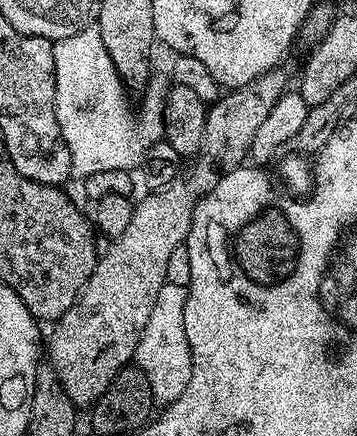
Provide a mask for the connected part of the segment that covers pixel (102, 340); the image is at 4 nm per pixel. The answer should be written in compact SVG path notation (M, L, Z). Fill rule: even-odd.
M277 67L266 71L262 75L258 75L258 79L254 79L250 83L246 83L242 87L225 92L220 100L215 102L208 109L208 118L206 119L206 131L202 135L202 147L197 151L195 157L191 158L181 168L178 175L174 175L174 179L170 179L170 183L161 189L153 189L145 192L145 197L141 201L137 200L132 206L132 214L130 215L130 223L126 226L126 231L122 231L122 235L118 235L111 242L112 245L108 250L99 254L94 271L90 275L90 279L84 285L84 290L80 292L80 297L77 301L68 308L63 315L58 318L51 326L52 338L47 338L46 341L46 357L50 362L52 369L58 375L58 379L62 383L62 387L66 391L66 395L72 400L73 405L77 407L91 407L95 405L96 400L103 395L106 387L110 387L110 383L114 379L114 375L118 375L118 371L124 368L135 358L136 348L140 342L142 331L146 327L146 323L150 323L150 311L154 311L154 303L158 299L158 291L162 291L162 287L166 283L166 263L170 263L170 255L179 245L185 244L188 239L188 232L192 226L192 216L194 215L194 207L198 207L198 203L205 197L222 178L235 169L241 168L249 160L248 152L250 151L250 143L254 143L254 135L258 132L258 127L266 119L266 115L270 115L270 110L273 109L274 103L278 103L278 99L289 88L288 73L284 67Z

